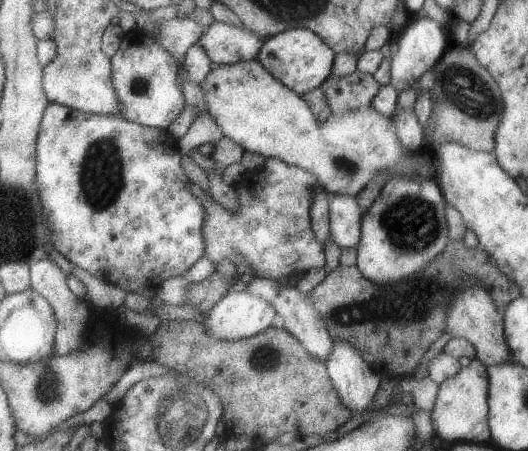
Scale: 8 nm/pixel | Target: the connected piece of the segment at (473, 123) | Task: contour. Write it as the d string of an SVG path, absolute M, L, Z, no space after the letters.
M451 44L433 71L434 85L430 89L433 107L428 125L423 129L432 129L432 137L427 139L434 150L442 143L460 143L472 150L494 152L496 127L502 121L504 103L498 83L494 77L480 65L469 47Z

